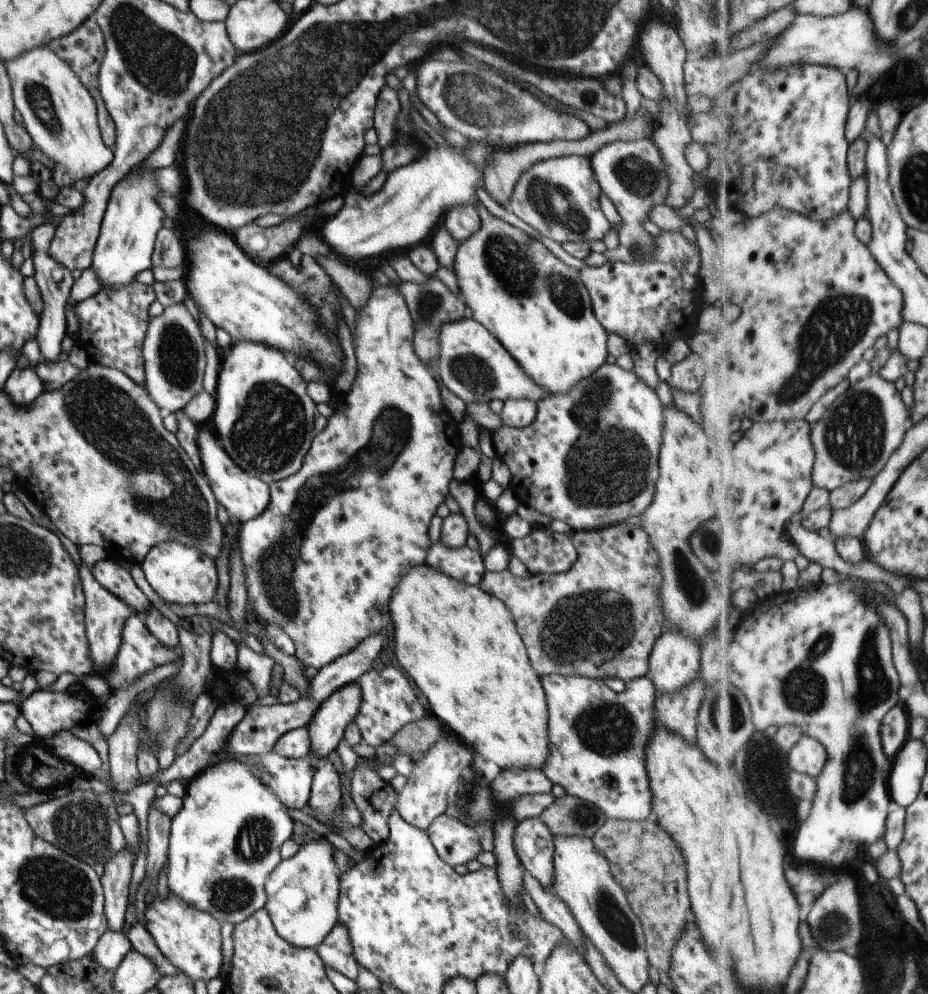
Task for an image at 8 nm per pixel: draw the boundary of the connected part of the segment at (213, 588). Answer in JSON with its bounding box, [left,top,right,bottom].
[140,542,218,604]

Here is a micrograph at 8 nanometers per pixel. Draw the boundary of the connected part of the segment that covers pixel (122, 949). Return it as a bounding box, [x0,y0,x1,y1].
[90,930,132,971]

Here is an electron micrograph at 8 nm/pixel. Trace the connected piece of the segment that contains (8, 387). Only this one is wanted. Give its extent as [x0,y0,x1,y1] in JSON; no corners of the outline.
[3,367,45,406]

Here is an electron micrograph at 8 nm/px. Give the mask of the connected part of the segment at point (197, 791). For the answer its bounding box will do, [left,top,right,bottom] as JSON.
[166,760,294,924]

